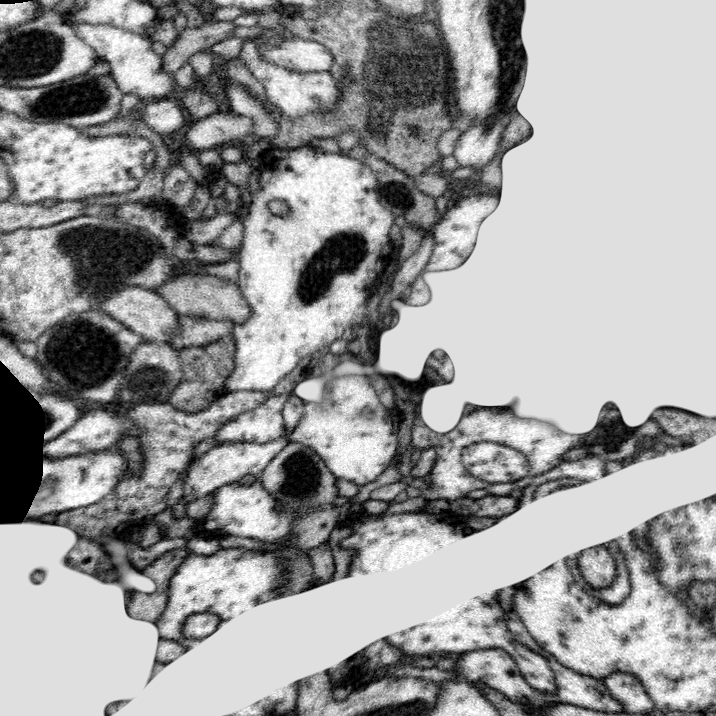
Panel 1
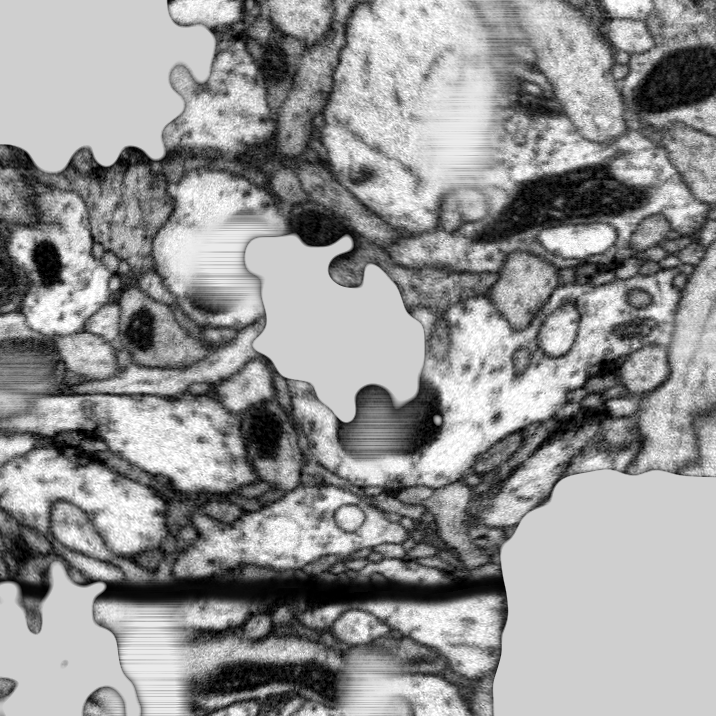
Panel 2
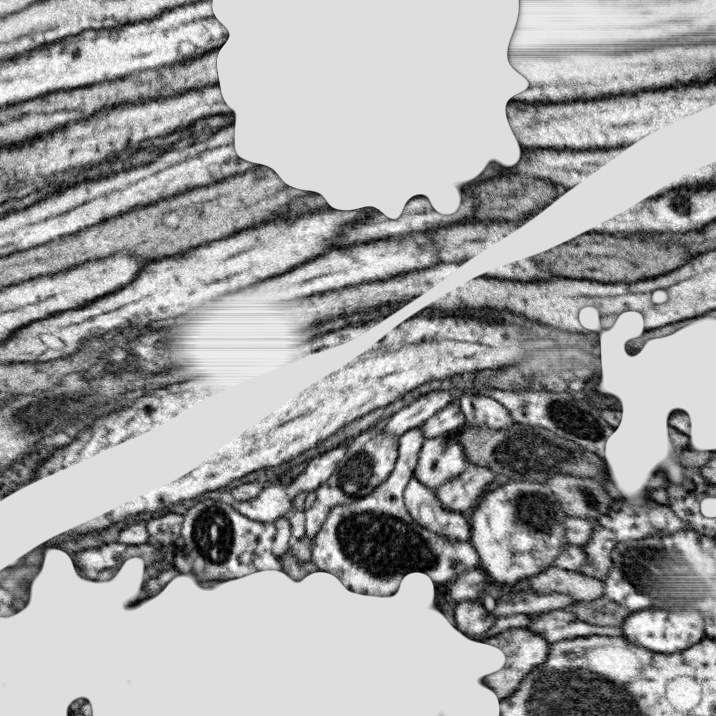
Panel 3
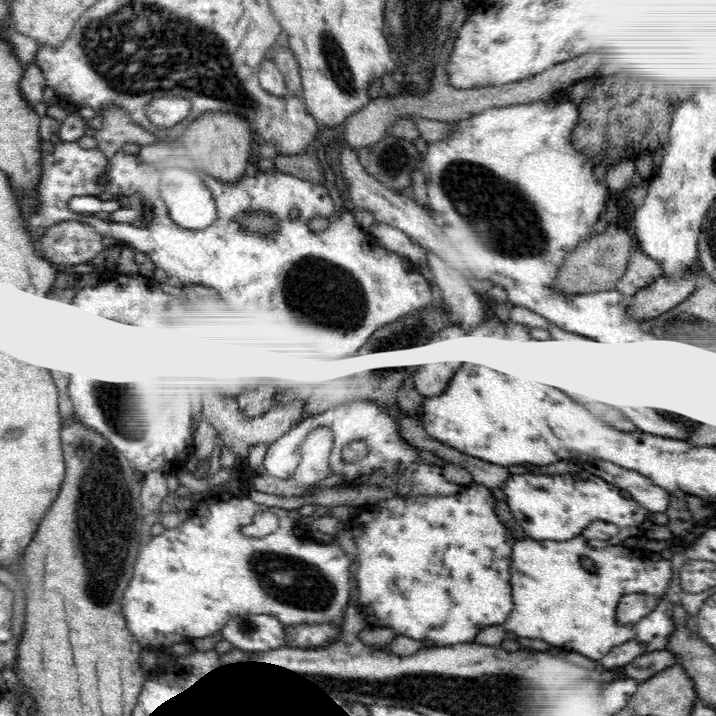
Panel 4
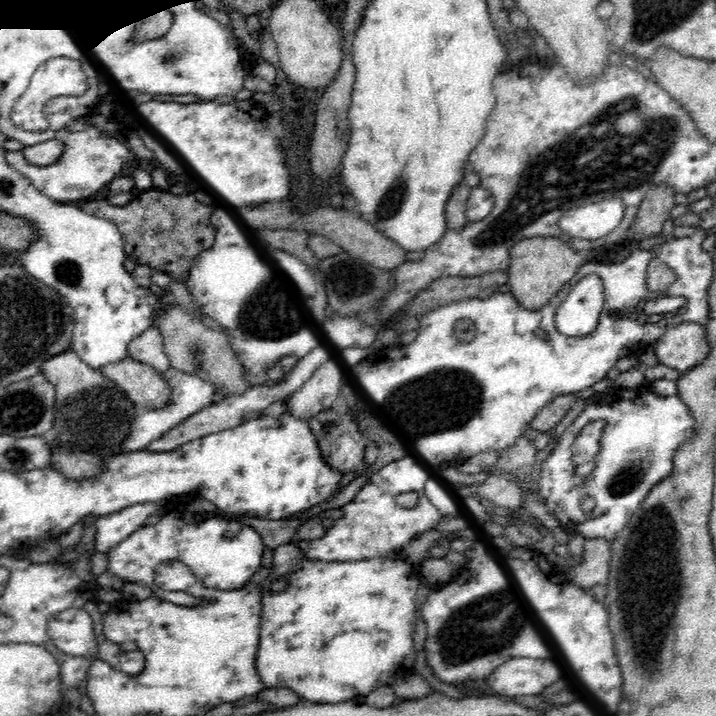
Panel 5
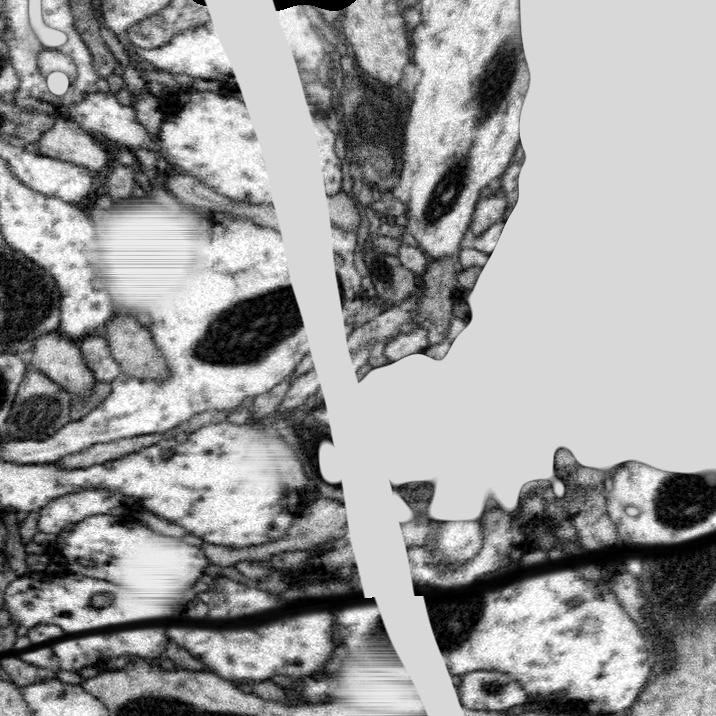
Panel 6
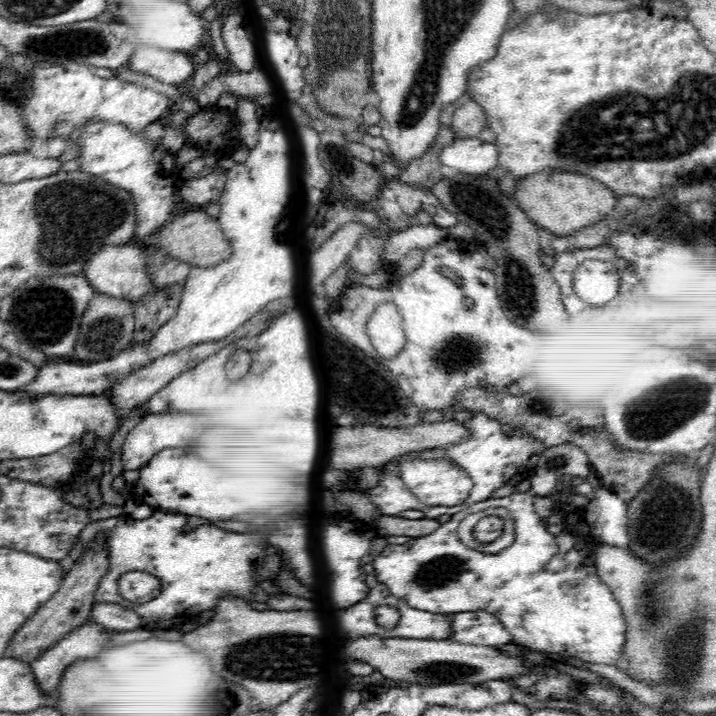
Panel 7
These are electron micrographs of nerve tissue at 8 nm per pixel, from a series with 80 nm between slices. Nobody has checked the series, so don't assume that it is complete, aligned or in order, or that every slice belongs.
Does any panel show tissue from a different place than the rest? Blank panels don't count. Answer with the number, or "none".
3

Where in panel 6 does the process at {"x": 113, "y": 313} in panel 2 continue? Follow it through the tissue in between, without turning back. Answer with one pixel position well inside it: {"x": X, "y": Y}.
{"x": 95, "y": 349}

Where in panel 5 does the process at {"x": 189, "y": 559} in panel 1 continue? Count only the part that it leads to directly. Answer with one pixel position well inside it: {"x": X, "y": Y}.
{"x": 195, "y": 660}

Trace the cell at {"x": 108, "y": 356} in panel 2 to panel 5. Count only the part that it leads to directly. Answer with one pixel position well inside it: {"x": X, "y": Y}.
{"x": 143, "y": 385}

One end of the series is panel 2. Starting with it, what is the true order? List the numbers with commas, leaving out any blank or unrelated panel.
2, 5, 4, 6, 7, 1

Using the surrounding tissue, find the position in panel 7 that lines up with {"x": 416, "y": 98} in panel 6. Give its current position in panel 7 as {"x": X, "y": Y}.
{"x": 375, "y": 9}

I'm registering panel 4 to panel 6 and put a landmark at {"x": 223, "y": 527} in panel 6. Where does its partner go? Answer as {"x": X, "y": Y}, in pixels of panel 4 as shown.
{"x": 484, "y": 444}

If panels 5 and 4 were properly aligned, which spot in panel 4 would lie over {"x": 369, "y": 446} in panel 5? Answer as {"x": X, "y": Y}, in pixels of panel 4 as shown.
{"x": 405, "y": 381}

